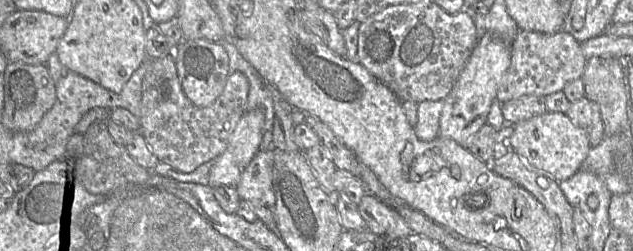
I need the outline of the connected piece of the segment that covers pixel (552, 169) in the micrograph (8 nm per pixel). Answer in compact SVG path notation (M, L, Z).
M548 111L513 125L510 146L529 167L546 173L557 182L576 174L591 149L584 129L574 125L566 114Z

